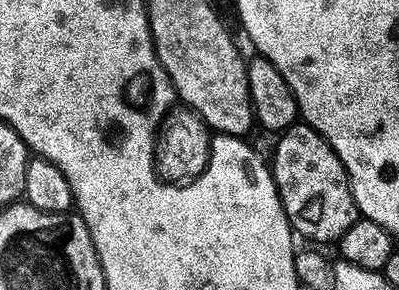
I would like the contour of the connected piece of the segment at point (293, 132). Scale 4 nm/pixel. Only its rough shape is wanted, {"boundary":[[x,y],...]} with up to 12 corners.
{"boundary":[[302,120],[269,165],[292,231],[338,243],[361,215],[347,170]]}

